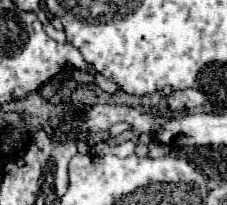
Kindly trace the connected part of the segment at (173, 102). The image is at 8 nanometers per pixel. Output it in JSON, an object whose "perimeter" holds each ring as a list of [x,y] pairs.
{"perimeter":[[[186,88],[186,90],[176,90],[168,96],[168,106],[172,110],[182,110],[182,108],[194,108],[206,102],[206,94],[196,90],[196,88]]]}

